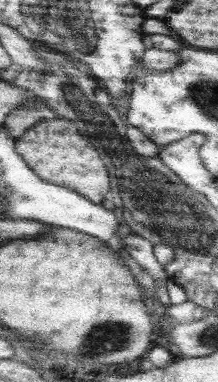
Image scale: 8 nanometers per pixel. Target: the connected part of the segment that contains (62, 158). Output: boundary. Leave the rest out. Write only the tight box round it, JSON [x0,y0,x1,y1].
[17,120,110,204]

